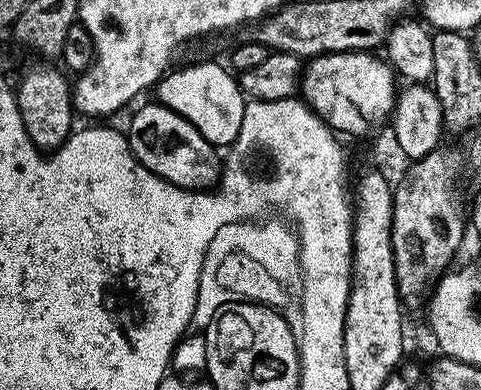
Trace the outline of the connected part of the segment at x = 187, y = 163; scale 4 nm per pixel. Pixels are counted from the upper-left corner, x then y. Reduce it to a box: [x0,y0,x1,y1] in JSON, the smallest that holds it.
[128,104,224,191]

